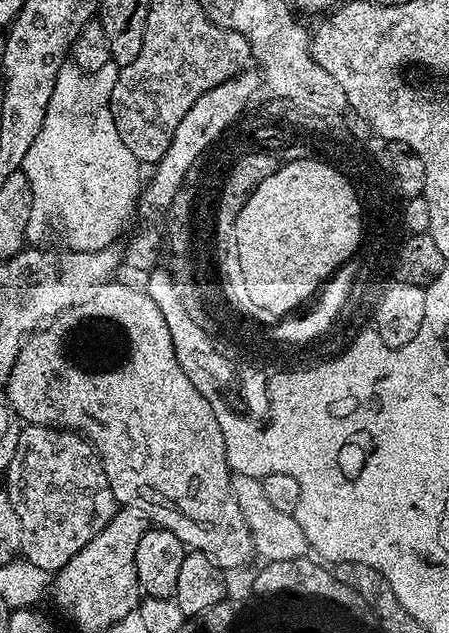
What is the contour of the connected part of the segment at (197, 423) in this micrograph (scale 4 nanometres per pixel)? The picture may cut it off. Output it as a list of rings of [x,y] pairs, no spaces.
[[[109,282],[96,289],[84,303],[77,306],[80,316],[104,316],[104,320],[100,320],[102,324],[102,334],[98,332],[98,342],[100,346],[96,346],[94,350],[98,352],[94,356],[94,370],[92,366],[82,366],[82,368],[74,368],[72,362],[68,362],[66,368],[66,350],[64,350],[64,334],[58,332],[52,324],[41,327],[39,330],[31,333],[20,345],[20,353],[14,362],[14,366],[8,375],[8,383],[6,385],[6,399],[17,416],[25,425],[40,425],[44,428],[65,429],[70,432],[79,433],[81,436],[91,441],[93,447],[99,456],[100,463],[105,468],[106,479],[113,490],[114,498],[120,506],[133,508],[138,510],[142,515],[147,516],[149,521],[155,527],[170,530],[170,534],[177,536],[184,543],[185,549],[201,552],[206,558],[210,558],[210,562],[214,562],[217,568],[221,570],[229,570],[228,568],[240,568],[248,559],[253,559],[254,549],[252,547],[252,535],[246,526],[246,520],[242,518],[242,512],[238,510],[238,502],[234,502],[232,491],[230,490],[230,482],[234,475],[231,468],[228,467],[228,459],[226,458],[226,446],[222,438],[222,430],[218,418],[214,418],[213,401],[206,399],[201,392],[196,389],[194,382],[190,382],[190,378],[180,368],[180,363],[176,357],[174,350],[174,342],[170,338],[170,330],[166,326],[166,318],[162,318],[162,310],[158,310],[158,306],[152,300],[147,291],[139,292],[136,288],[131,288],[128,284],[116,284],[117,282]]]

